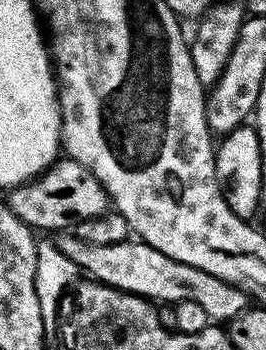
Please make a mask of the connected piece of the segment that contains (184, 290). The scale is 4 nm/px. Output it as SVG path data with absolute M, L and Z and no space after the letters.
M74 233L56 234L53 242L61 249L61 253L65 253L65 257L69 257L69 261L75 263L80 272L88 271L92 280L107 287L128 291L131 295L142 295L144 299L158 301L160 304L193 301L205 309L211 321L230 321L236 319L242 311L248 310L249 296L240 287L221 281L221 277L213 277L213 273L205 273L205 269L173 261L173 257L165 257L165 253L153 249L148 243L128 241L117 245L89 245Z

